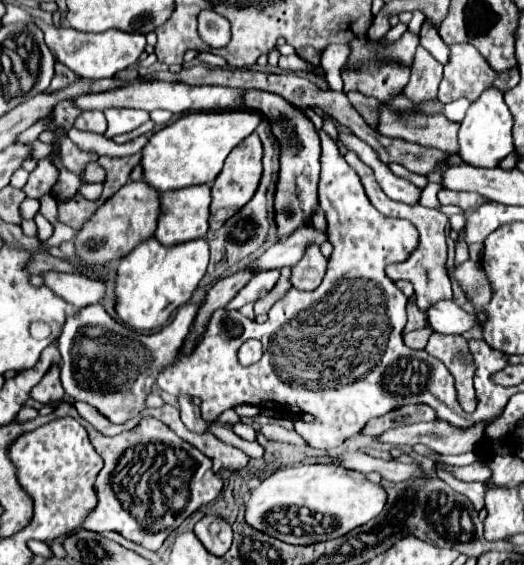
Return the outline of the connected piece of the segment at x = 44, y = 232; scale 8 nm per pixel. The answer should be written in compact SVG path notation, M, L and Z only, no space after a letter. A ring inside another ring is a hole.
M36 213L34 221L36 221L36 225L38 225L38 239L40 239L40 241L48 241L50 235L54 233L54 227L50 225L50 221L46 221L46 217L40 215L40 213Z

